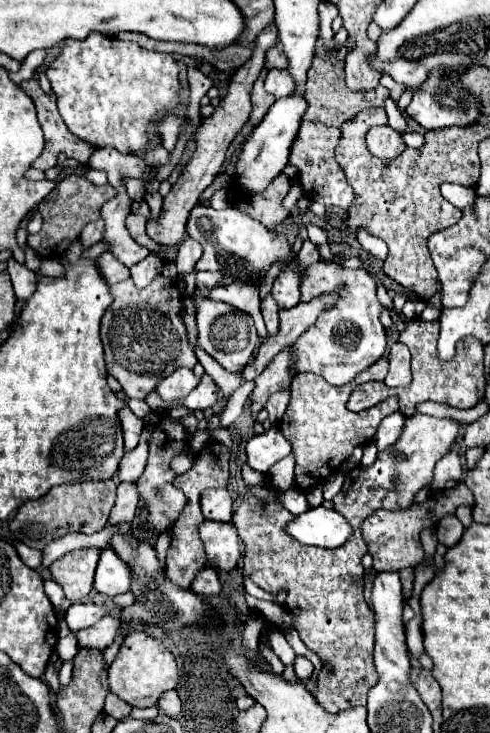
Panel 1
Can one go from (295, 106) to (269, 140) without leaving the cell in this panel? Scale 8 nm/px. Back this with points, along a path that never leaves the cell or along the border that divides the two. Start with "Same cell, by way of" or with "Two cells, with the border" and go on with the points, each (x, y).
Same cell, by way of (269, 139)

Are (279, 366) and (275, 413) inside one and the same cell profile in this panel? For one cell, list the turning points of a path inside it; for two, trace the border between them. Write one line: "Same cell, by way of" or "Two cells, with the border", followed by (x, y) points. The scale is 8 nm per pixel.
Two cells, with the border (264, 408), (264, 406), (267, 404), (267, 401), (269, 400), (269, 397), (273, 395), (273, 393), (281, 391), (281, 389), (290, 388)

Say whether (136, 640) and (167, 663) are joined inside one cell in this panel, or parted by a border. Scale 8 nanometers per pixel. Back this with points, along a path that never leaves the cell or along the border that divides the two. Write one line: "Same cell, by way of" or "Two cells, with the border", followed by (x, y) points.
Same cell, by way of (147, 661)

